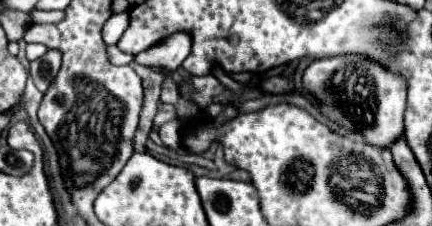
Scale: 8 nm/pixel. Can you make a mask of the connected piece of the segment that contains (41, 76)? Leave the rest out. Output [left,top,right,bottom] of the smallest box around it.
[30,49,62,91]

